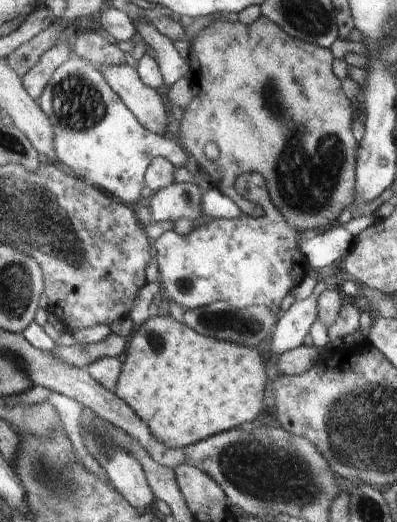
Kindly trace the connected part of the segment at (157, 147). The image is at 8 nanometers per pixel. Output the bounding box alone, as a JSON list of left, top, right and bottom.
[37,53,186,208]

